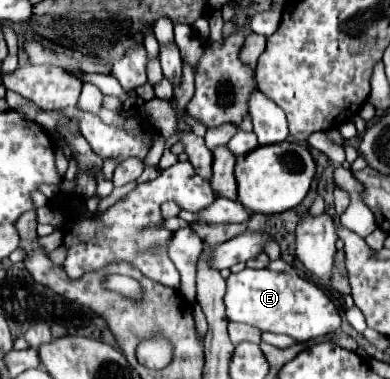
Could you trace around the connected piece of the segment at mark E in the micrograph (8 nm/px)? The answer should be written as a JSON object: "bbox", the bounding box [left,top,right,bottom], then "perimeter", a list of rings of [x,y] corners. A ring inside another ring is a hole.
{"bbox":[223,268,341,342],"perimeter":[[[245,268],[243,272],[231,274],[227,278],[227,292],[223,300],[227,308],[227,320],[255,326],[261,332],[287,334],[297,342],[325,336],[339,330],[341,326],[341,316],[327,294],[297,274],[277,274],[271,270]]]}

